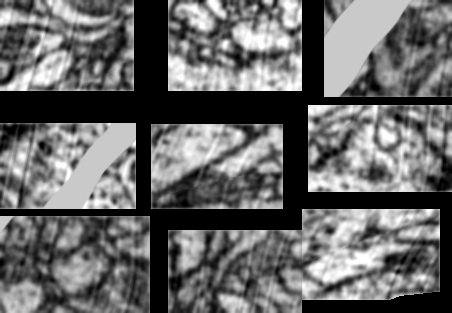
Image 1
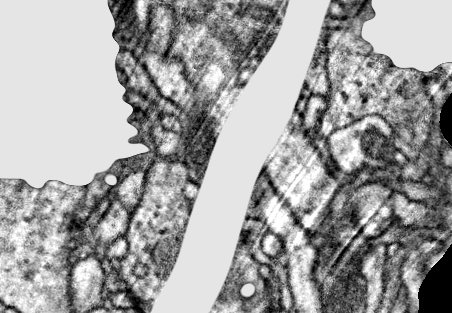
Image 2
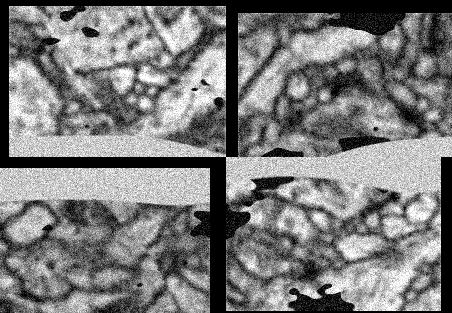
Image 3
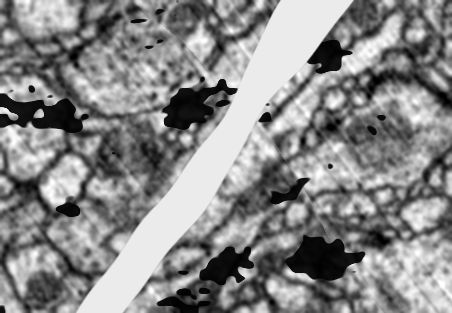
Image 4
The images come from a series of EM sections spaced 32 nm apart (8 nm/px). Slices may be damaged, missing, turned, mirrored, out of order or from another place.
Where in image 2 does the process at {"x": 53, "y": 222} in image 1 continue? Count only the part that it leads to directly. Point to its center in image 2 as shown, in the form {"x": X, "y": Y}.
{"x": 421, "y": 192}

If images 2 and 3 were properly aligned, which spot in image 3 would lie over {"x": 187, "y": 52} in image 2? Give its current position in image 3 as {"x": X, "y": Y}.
{"x": 132, "y": 254}

